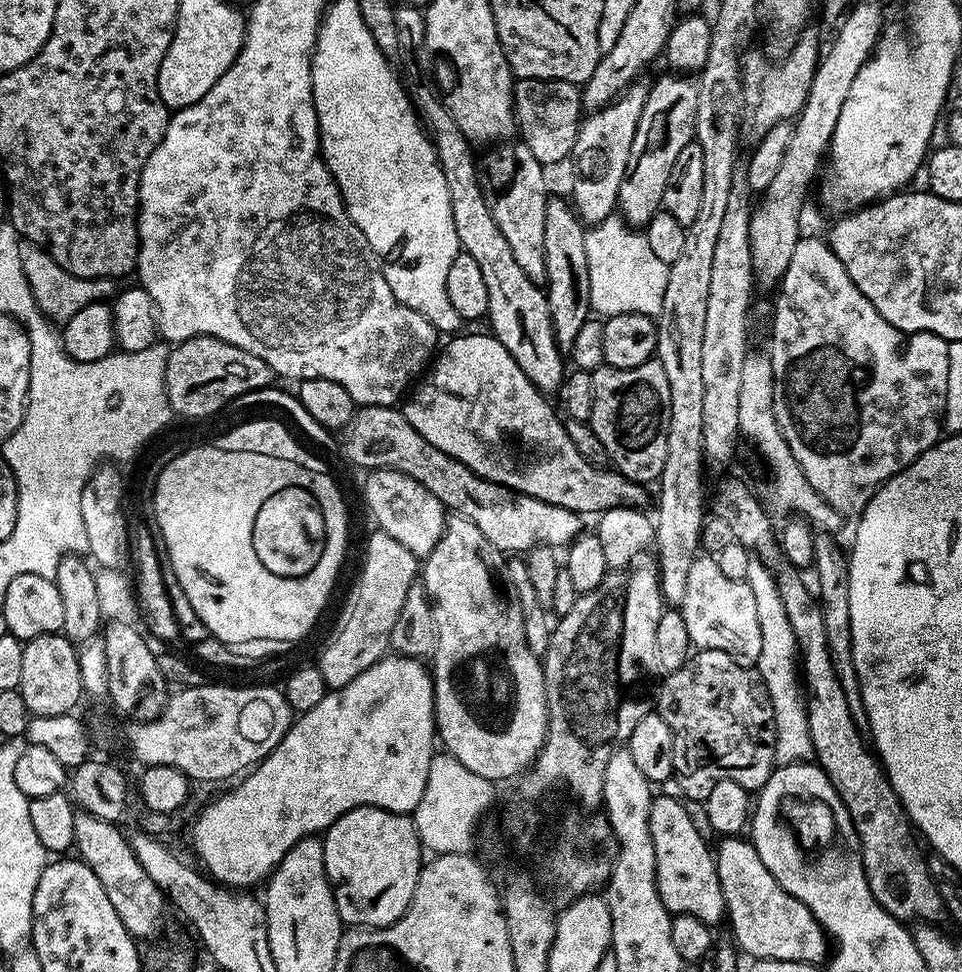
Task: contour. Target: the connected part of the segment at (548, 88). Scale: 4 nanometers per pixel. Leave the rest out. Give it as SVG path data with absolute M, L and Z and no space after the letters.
M516 80L514 103L519 139L545 166L560 164L571 157L582 123L582 92L579 87L561 80Z

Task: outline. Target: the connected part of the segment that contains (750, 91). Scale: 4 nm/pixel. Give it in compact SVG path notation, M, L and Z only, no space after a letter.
M805 30L800 33L796 43L791 45L789 52L792 53L777 68L768 68L767 58L759 56L755 50L749 51L743 57L746 128L747 131L749 128L756 138L764 137L774 126L795 121L810 94L810 84L822 55L822 44L820 48L819 38L812 30Z

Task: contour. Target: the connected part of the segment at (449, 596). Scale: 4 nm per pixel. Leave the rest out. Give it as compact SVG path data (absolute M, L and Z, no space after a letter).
M452 514L445 519L444 533L434 546L430 555L423 557L422 560L422 583L428 594L428 601L432 604L432 613L436 623L436 650L430 657L430 671L432 673L432 689L434 690L434 702L436 703L436 731L438 740L462 766L467 766L469 770L474 770L474 774L482 774L482 778L493 782L508 780L519 777L525 770L531 768L532 761L535 760L540 748L546 738L548 729L548 703L546 702L546 686L544 685L544 666L541 657L536 656L530 650L526 640L526 630L524 629L524 619L520 613L520 607L516 605L515 599L510 598L509 593L496 581L496 559L498 553L495 548L482 538L482 530L474 526L466 518Z

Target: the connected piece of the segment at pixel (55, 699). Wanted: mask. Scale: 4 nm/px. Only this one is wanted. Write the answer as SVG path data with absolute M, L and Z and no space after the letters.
M60 632L42 634L27 641L22 650L22 682L18 690L26 701L26 710L30 710L33 716L75 713L80 696L85 695L77 645L69 642Z

